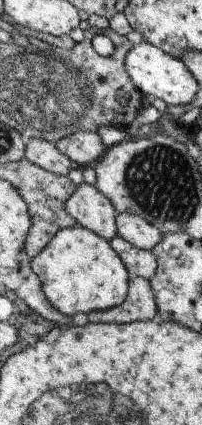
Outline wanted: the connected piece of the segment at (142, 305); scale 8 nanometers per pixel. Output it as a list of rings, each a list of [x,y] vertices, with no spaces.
[[[140,276],[129,278],[129,290],[124,303],[106,311],[88,314],[90,322],[99,324],[127,324],[157,317],[157,303],[151,281]]]

